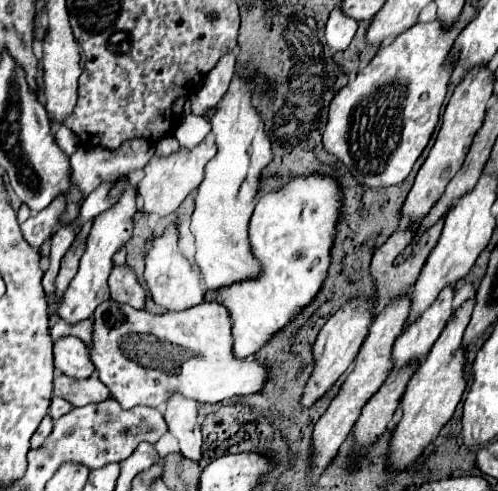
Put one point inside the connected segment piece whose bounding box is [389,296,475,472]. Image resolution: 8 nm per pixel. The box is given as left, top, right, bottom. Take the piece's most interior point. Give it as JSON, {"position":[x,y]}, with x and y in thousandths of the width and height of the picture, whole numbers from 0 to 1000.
{"position":[865,809]}

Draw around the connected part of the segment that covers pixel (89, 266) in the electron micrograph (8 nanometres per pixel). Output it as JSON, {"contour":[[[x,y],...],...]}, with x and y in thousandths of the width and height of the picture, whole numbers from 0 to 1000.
{"contour":[[[243,367],[227,391],[243,391],[239,399],[239,411],[219,424],[215,432],[199,436],[187,452],[187,464],[179,473],[179,485],[175,485],[175,509],[163,525],[163,538],[159,538],[159,554],[151,558],[151,566],[143,570],[135,595],[127,599],[127,619],[118,619],[118,648],[127,648],[131,656],[139,660],[155,660],[163,652],[175,652],[187,644],[191,627],[219,611],[219,587],[215,587],[215,562],[227,546],[227,517],[239,509],[239,501],[247,501],[259,485],[263,485],[263,473],[267,473],[267,452],[263,444],[271,440],[271,379],[267,375],[255,375],[255,367]]]}

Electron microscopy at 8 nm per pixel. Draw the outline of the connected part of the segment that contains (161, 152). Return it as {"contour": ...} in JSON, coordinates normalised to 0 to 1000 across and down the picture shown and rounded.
{"contour":[[[335,277],[311,293],[311,312],[319,318],[339,318],[359,305],[361,293],[349,277]]]}

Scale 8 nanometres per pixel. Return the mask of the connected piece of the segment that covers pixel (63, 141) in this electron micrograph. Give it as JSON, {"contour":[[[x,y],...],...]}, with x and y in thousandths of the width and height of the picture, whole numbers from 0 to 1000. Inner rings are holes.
{"contour":[[[118,257],[114,269],[110,269],[110,281],[114,281],[114,293],[127,301],[131,314],[143,318],[143,314],[155,305],[155,277],[151,277],[139,261]]]}

